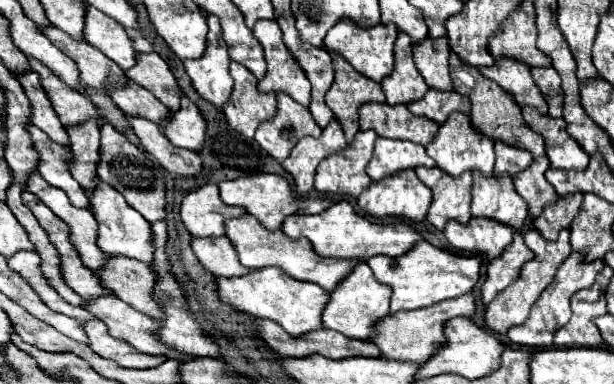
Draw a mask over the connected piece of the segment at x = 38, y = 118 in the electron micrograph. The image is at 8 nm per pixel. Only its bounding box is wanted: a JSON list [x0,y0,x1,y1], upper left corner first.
[18,72,70,146]

